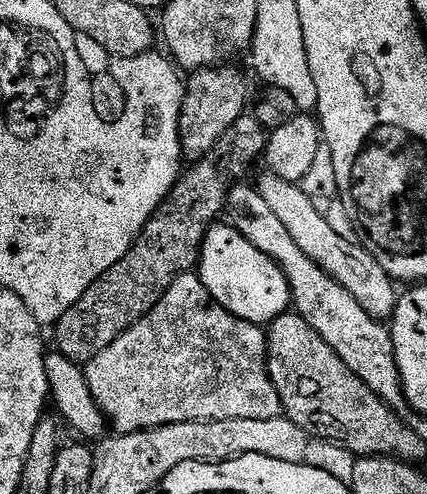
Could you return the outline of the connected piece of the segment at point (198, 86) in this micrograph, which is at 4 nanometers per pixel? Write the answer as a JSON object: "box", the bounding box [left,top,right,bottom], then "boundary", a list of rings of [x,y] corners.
{"box":[179,64,247,160],"boundary":[[[231,64],[194,71],[185,82],[179,117],[179,145],[184,155],[198,160],[208,154],[219,143],[221,136],[225,136],[228,128],[244,117],[246,106],[247,82]]]}

